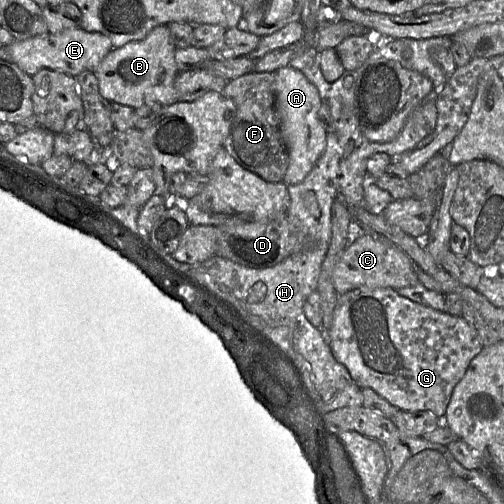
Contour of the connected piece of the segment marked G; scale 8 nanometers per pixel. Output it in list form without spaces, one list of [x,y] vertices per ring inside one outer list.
[[[361,287],[339,294],[334,309],[333,322],[326,333],[326,338],[336,360],[347,368],[352,379],[361,389],[373,389],[378,395],[400,410],[407,412],[428,411],[437,417],[441,417],[446,413],[454,387],[464,376],[471,360],[478,355],[483,348],[476,330],[461,316],[452,316],[446,312],[440,312],[431,307],[413,302],[401,296],[392,288]]]

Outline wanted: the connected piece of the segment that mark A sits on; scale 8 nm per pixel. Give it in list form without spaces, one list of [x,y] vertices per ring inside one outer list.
[[[286,66],[275,72],[275,109],[289,155],[283,179],[286,185],[303,182],[325,151],[327,132],[319,119],[321,103],[317,88],[299,70]]]

